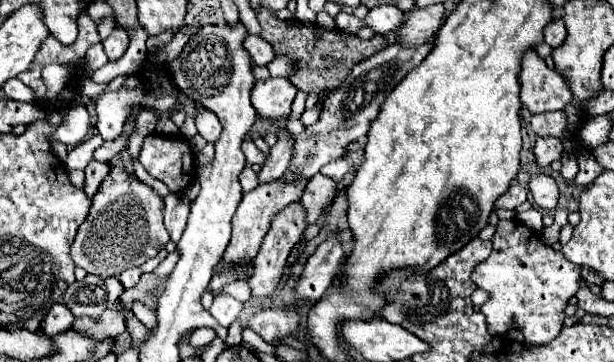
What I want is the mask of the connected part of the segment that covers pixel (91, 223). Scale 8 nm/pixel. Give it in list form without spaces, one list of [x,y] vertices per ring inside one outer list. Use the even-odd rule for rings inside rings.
[[[112,167],[92,199],[92,207],[72,243],[70,257],[76,267],[92,275],[114,275],[128,267],[140,267],[156,257],[170,241],[162,223],[162,197],[124,167]]]

